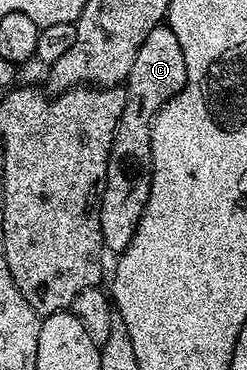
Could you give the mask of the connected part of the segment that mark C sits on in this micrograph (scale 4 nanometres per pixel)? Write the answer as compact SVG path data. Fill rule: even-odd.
M166 26L149 30L149 38L141 42L141 50L137 50L137 58L133 58L133 70L129 70L125 81L127 101L121 122L117 122L107 163L103 203L99 205L101 238L108 253L125 251L133 242L133 234L137 234L137 226L149 202L151 189L151 127L155 115L186 84L185 54L181 54L181 42L177 42L177 34L173 34L173 30Z

